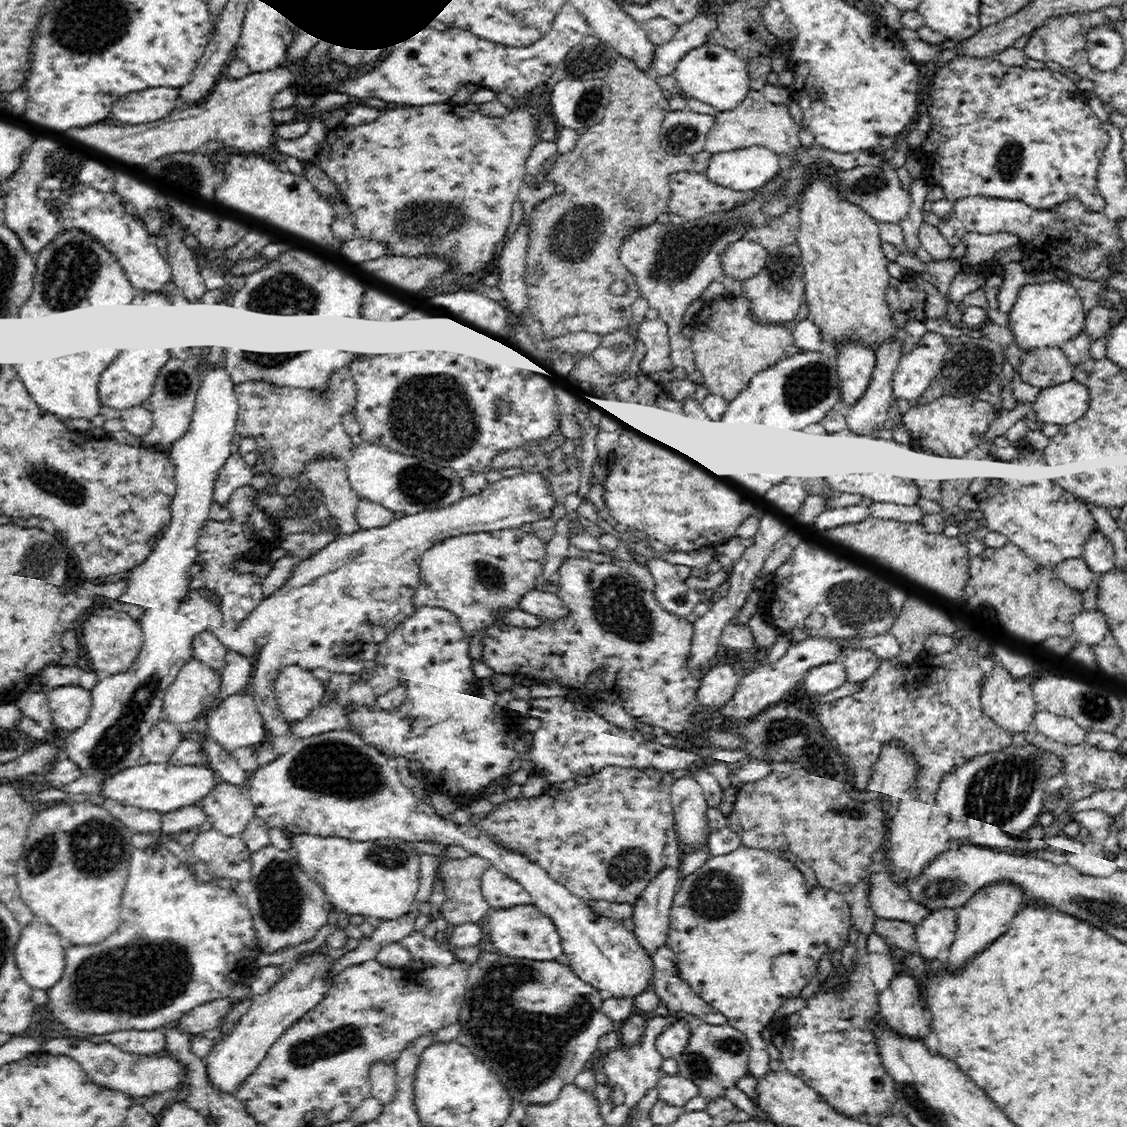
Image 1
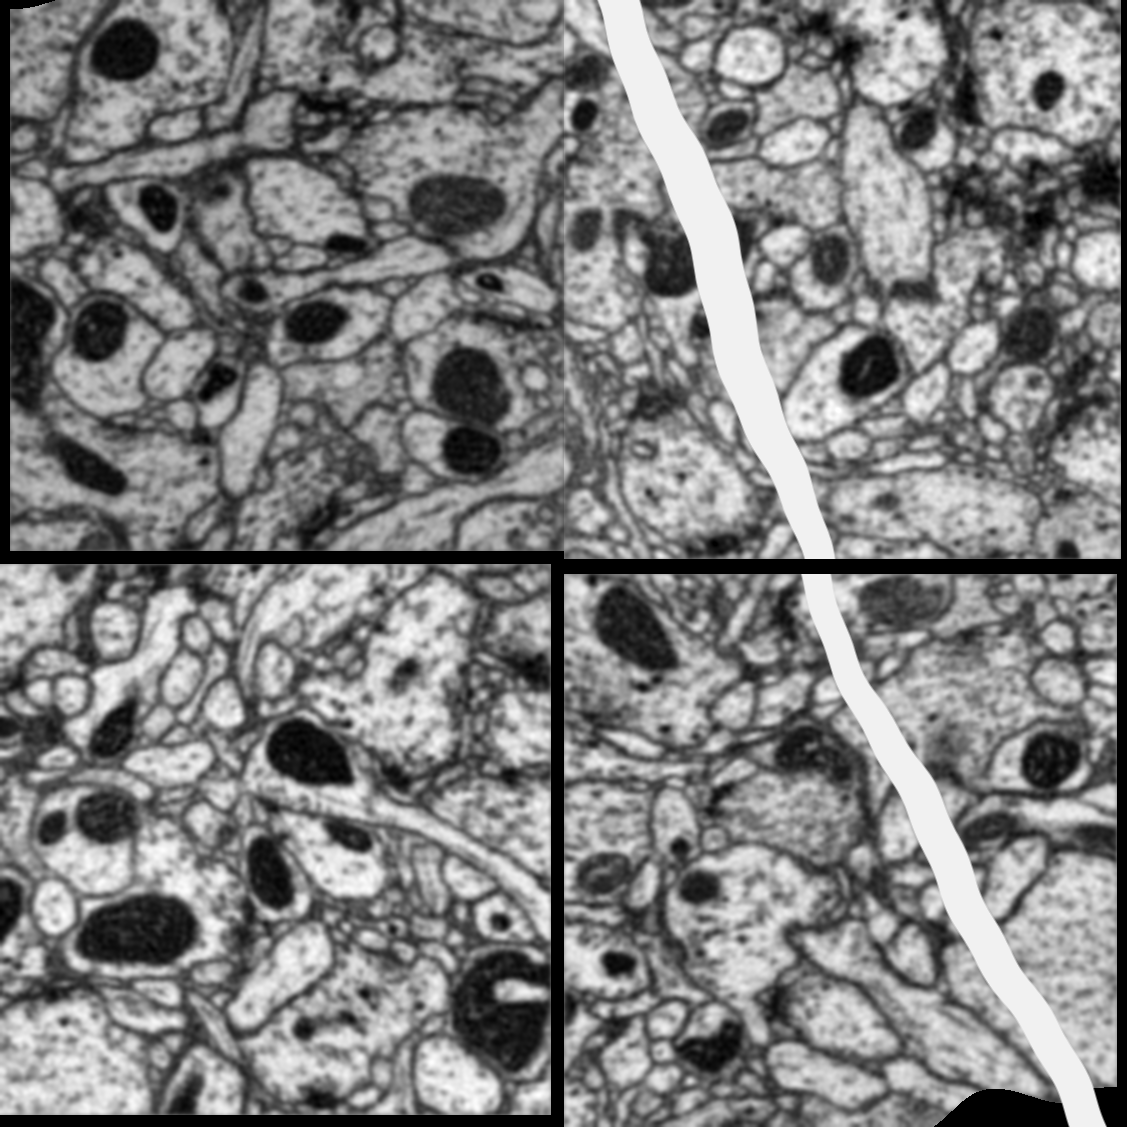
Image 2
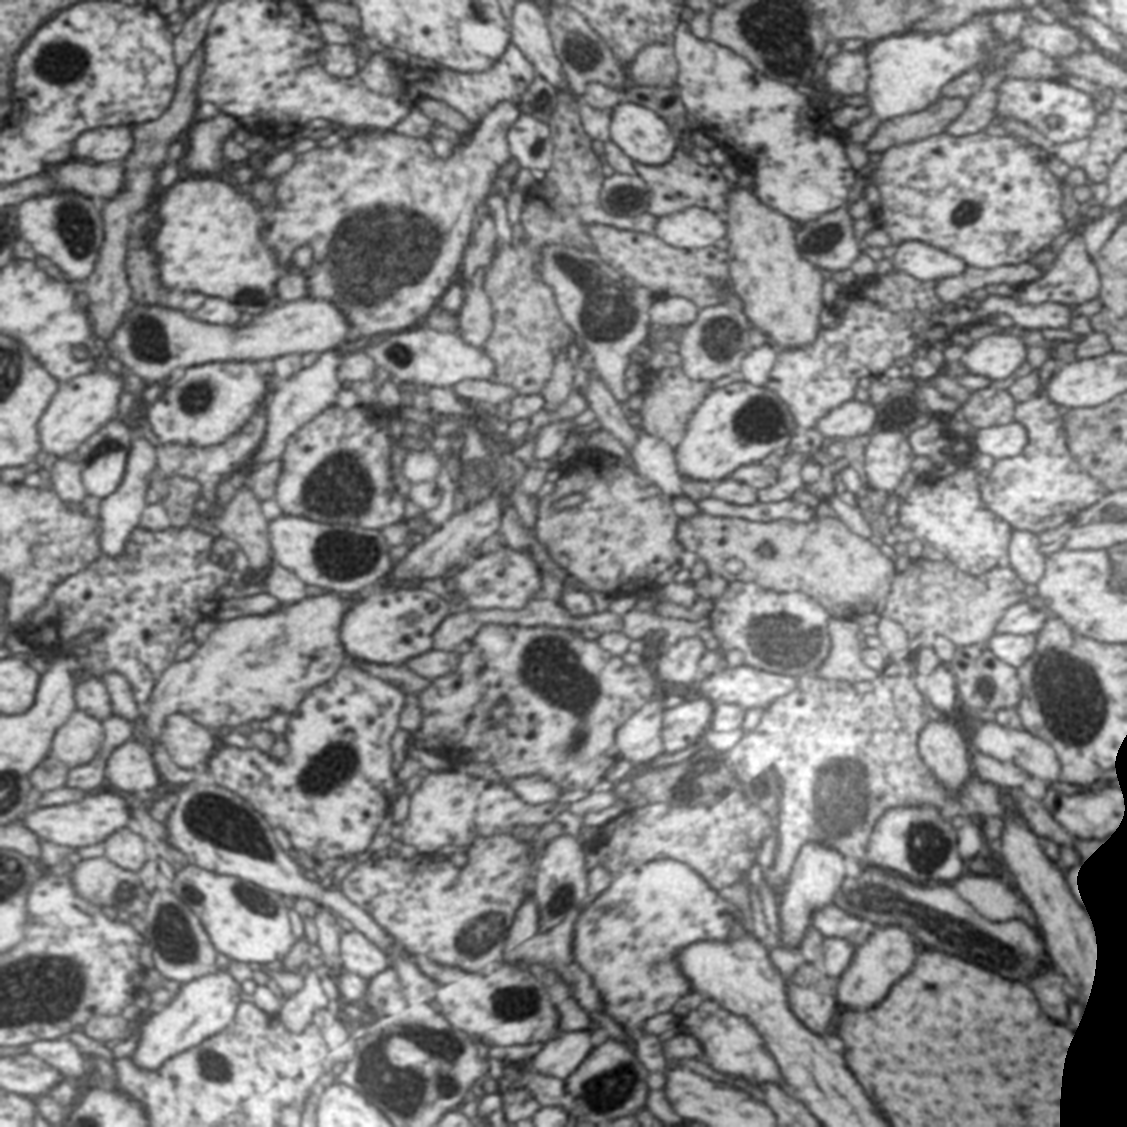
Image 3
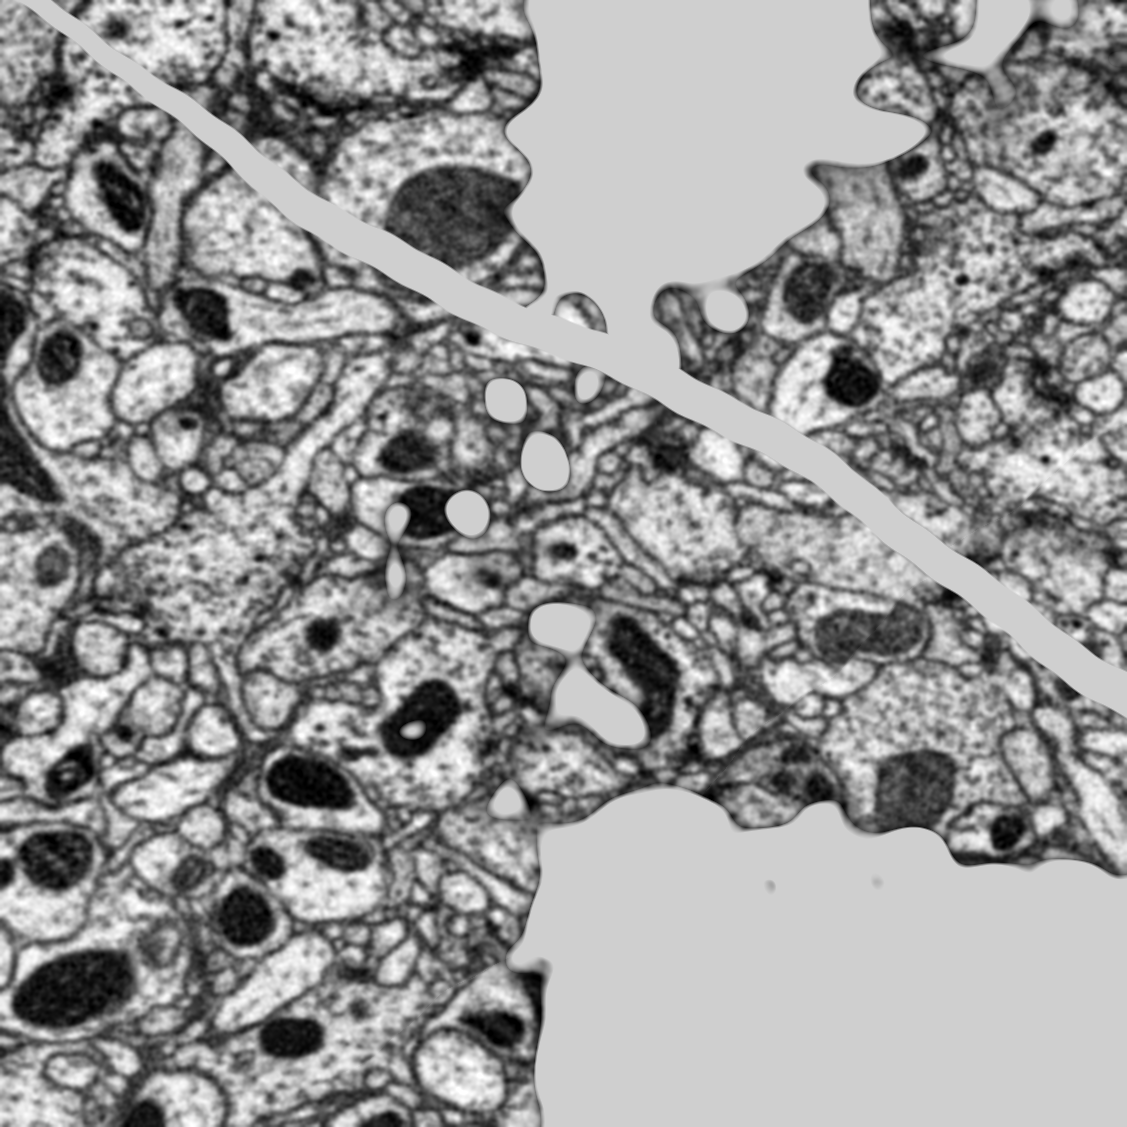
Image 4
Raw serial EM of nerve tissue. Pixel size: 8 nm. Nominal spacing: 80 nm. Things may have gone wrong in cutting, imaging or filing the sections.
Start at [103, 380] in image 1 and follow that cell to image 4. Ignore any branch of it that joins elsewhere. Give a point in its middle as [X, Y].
[164, 375]

